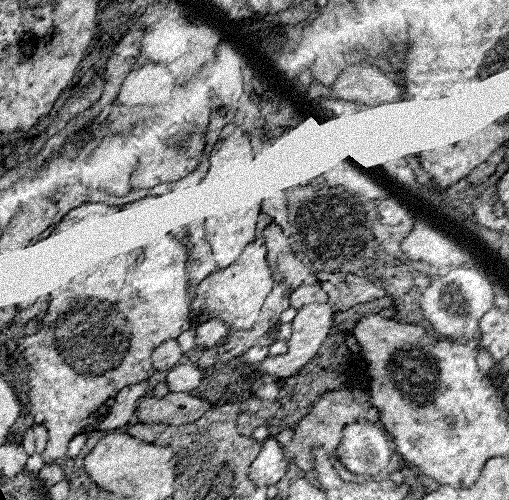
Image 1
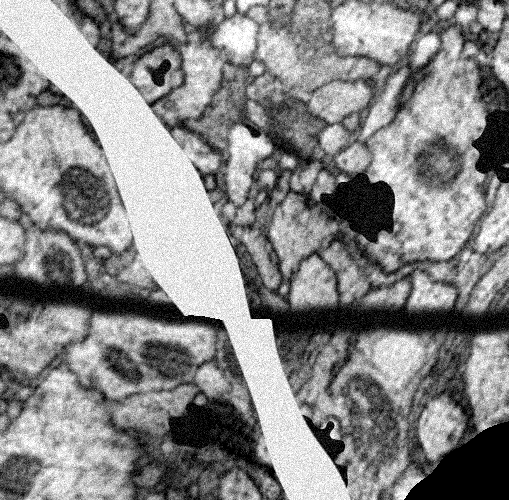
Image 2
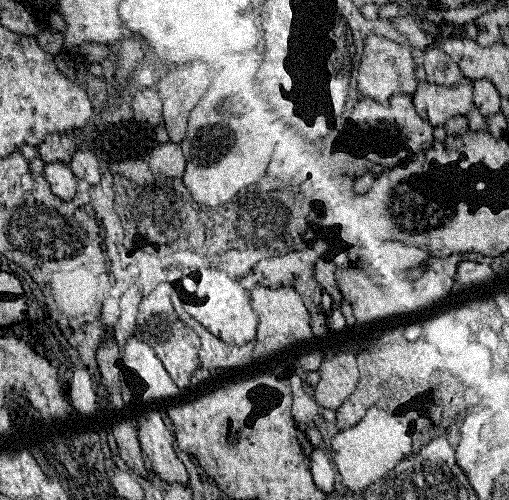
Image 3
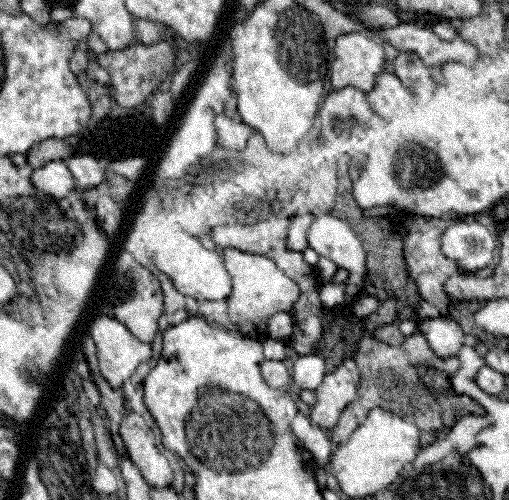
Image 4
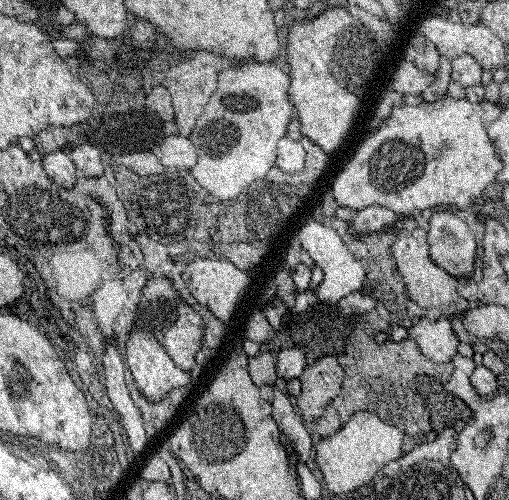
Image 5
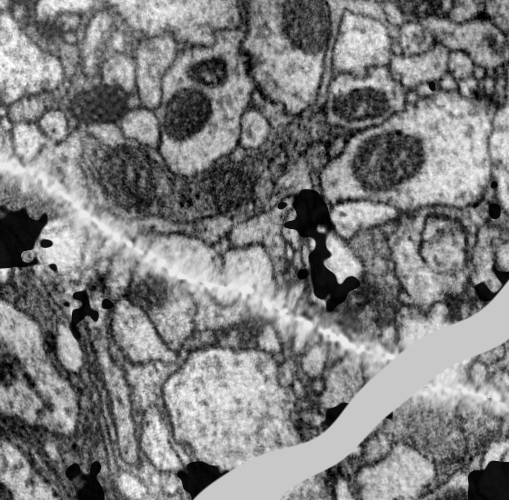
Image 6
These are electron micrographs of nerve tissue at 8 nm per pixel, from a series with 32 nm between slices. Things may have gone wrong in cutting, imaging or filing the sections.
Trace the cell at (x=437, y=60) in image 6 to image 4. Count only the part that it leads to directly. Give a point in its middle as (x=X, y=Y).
(x=390, y=100)

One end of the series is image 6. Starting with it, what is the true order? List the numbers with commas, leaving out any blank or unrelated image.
6, 3, 2, 5, 1, 4

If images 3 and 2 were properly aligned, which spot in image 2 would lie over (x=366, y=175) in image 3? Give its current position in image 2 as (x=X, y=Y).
(x=94, y=256)

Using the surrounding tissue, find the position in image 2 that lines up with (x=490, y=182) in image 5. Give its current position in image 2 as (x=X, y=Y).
(x=41, y=107)

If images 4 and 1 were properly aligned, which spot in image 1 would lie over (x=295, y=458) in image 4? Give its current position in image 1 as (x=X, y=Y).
(x=96, y=402)

